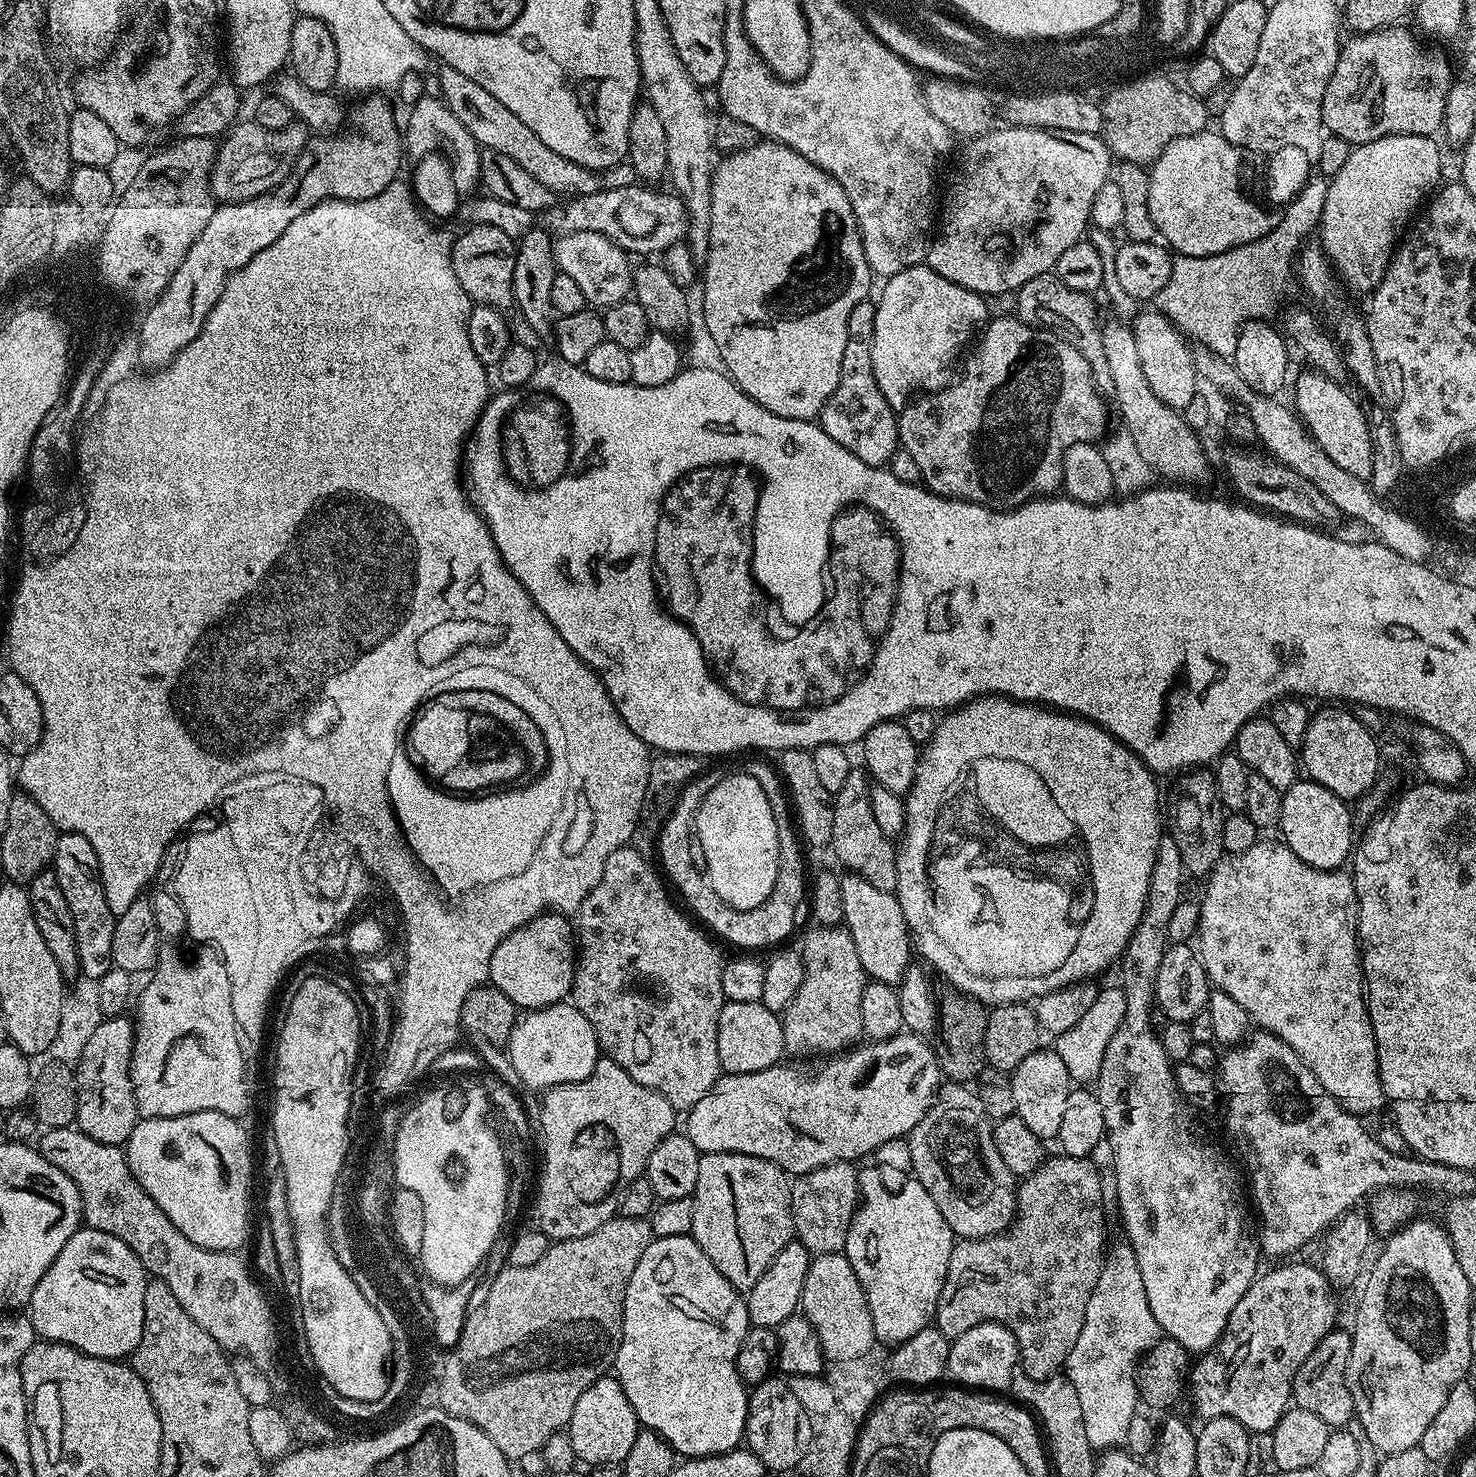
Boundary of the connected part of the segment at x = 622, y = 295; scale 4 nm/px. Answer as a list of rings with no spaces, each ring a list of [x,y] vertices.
[[[592,231],[563,233],[554,243],[554,258],[559,273],[574,282],[576,288],[582,291],[585,303],[591,307],[603,310],[610,305],[616,305],[631,295],[632,265],[630,266],[628,262],[629,255],[613,240],[600,233]]]

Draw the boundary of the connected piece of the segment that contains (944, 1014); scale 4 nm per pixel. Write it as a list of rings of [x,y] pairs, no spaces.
[[[948,990],[938,1000],[940,1022],[938,1037],[940,1045],[935,1045],[936,1059],[940,1061],[940,1070],[945,1081],[953,1084],[967,1085],[975,1081],[976,1076],[986,1067],[984,1051],[986,1050],[986,1022],[989,1009],[981,1000],[975,1000],[965,992]]]

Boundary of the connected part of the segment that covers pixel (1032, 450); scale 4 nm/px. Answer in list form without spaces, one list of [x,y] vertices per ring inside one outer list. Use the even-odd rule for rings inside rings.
[[[1012,314],[1000,316],[997,320],[996,317],[989,319],[975,344],[967,353],[968,361],[964,364],[964,373],[961,374],[960,380],[953,379],[947,388],[942,388],[939,392],[917,395],[915,399],[899,409],[899,447],[903,452],[914,457],[914,463],[918,465],[920,471],[920,479],[928,491],[938,492],[941,496],[967,498],[976,501],[977,504],[985,504],[987,508],[1007,510],[1025,504],[1027,500],[1033,498],[1053,495],[1063,482],[1063,455],[1066,454],[1067,448],[1075,443],[1103,441],[1109,431],[1108,408],[1104,405],[1105,397],[1096,389],[1096,382],[1092,379],[1092,373],[1088,371],[1086,358],[1082,358],[1082,354],[1078,354],[1078,350],[1074,350],[1074,346],[1070,346],[1070,342],[1066,342],[1060,336],[1055,336],[1042,328],[1032,328],[1028,324],[1023,324]]]

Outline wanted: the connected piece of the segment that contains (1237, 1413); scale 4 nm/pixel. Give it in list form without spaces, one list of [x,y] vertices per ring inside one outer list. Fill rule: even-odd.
[[[1292,1262],[1281,1263],[1284,1264],[1281,1268],[1261,1271],[1257,1275],[1250,1290],[1242,1294],[1242,1302],[1234,1306],[1220,1341],[1209,1352],[1203,1353],[1197,1364],[1195,1361],[1191,1365],[1190,1396],[1192,1392],[1192,1404],[1201,1421],[1225,1416],[1237,1420],[1249,1433],[1271,1433],[1290,1407],[1292,1383],[1302,1362],[1306,1362],[1306,1358],[1314,1354],[1314,1346],[1337,1327],[1336,1300],[1332,1297],[1334,1289],[1324,1273],[1315,1263],[1288,1263]]]

